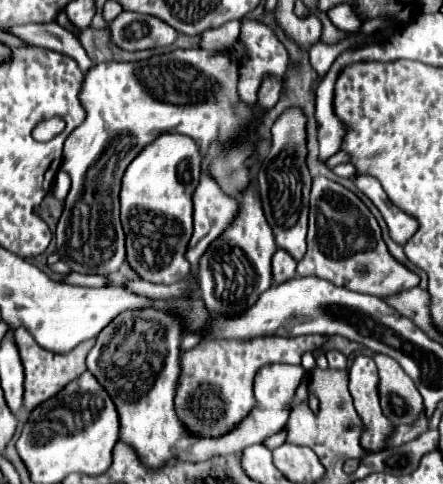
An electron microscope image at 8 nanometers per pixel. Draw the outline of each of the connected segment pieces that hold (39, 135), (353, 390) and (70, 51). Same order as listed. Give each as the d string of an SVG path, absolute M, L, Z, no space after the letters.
M48 118L48 120L42 120L34 128L32 132L33 138L38 142L48 142L52 140L54 136L58 136L62 130L64 130L64 120L62 118Z
M358 356L349 371L349 391L353 404L364 422L360 444L372 452L385 448L396 427L382 413L378 392L378 368L372 358Z
M58 22L18 26L18 30L14 30L14 34L18 38L22 38L24 42L30 42L34 46L42 46L42 48L48 48L48 50L74 58L82 72L92 66L92 60L88 58L86 50L80 44L80 38L76 34L68 32L66 28L62 28Z

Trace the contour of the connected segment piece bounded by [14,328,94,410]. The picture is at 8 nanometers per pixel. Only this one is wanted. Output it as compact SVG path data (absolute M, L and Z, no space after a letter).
M18 328L14 338L16 346L18 346L20 358L22 358L24 376L26 376L26 380L24 380L24 408L26 410L32 410L40 402L46 402L58 390L62 390L70 380L74 380L82 372L86 372L86 356L88 356L88 350L94 346L94 340L86 340L86 342L78 344L68 354L54 354L54 352L44 350L42 346L38 346L36 340L30 338L30 332L24 330L24 328Z

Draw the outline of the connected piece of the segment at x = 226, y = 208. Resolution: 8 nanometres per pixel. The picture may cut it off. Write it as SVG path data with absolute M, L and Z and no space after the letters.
M202 172L192 202L194 202L194 234L186 250L186 260L192 266L196 266L206 246L214 238L218 238L218 234L226 228L226 222L230 222L230 214L234 214L238 202L224 194L218 182L208 172Z

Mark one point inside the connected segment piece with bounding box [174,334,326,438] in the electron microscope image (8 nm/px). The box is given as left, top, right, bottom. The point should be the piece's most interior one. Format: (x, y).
(215, 392)

